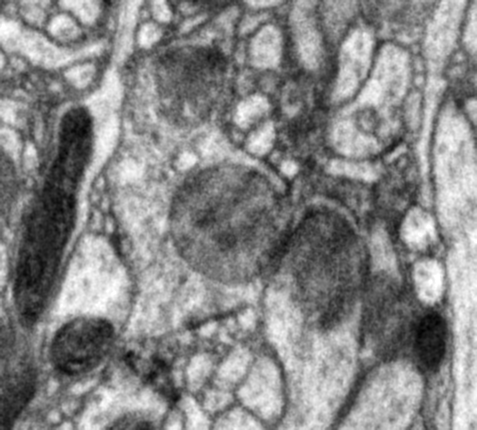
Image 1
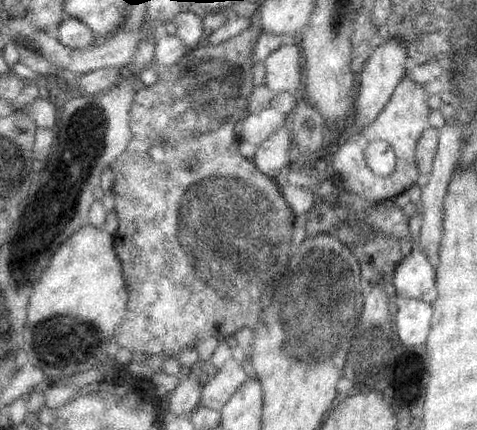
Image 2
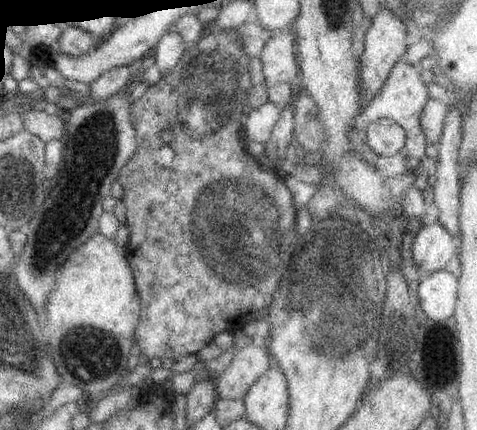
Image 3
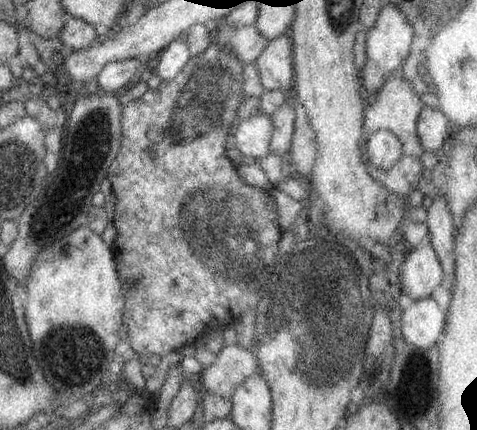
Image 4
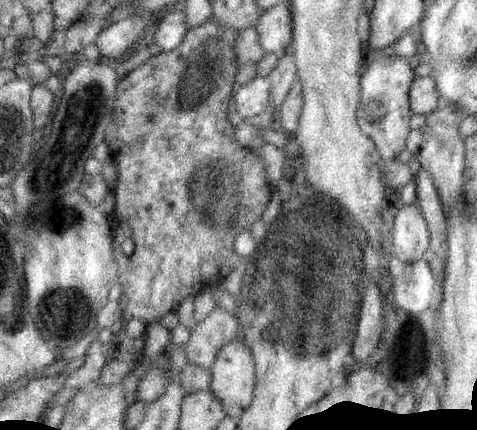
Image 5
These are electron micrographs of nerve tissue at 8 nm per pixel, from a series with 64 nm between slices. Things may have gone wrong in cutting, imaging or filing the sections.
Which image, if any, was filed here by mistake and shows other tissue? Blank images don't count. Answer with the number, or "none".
none

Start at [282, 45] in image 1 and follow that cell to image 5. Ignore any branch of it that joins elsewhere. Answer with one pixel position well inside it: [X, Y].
[274, 26]

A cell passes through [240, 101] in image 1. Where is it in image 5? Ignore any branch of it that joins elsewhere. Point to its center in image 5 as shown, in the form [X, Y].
[252, 97]

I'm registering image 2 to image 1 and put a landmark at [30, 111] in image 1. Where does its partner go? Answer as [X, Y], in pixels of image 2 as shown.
[40, 109]

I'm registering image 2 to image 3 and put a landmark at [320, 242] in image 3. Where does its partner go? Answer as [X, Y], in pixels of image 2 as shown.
[307, 264]

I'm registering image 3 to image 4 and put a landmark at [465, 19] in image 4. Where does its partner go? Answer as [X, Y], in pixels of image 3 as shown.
[460, 7]

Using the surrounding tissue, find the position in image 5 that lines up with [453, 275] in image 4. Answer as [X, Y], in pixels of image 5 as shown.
[443, 236]

